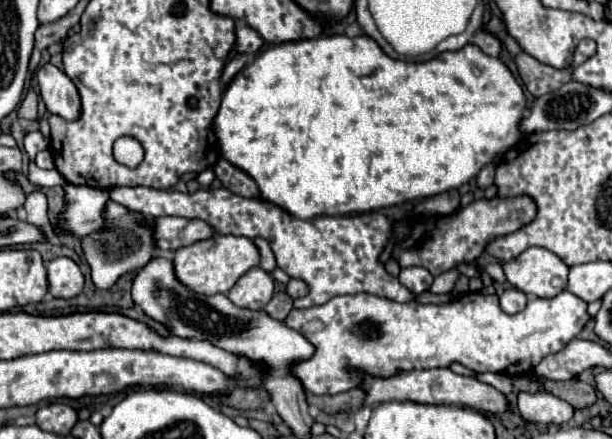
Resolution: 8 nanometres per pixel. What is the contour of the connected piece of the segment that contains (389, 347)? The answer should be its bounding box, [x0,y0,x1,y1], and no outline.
[285,291,589,395]

